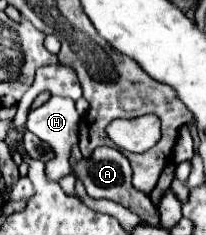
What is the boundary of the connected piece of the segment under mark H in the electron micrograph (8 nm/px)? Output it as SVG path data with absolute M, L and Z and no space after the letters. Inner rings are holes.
M50 96L48 102L44 102L40 108L36 108L28 114L28 122L26 122L28 130L34 132L41 141L54 150L54 158L46 166L46 174L54 182L58 182L66 172L70 172L68 158L70 158L72 146L78 144L78 124L80 124L80 114L74 106L74 100L62 98L62 96Z

